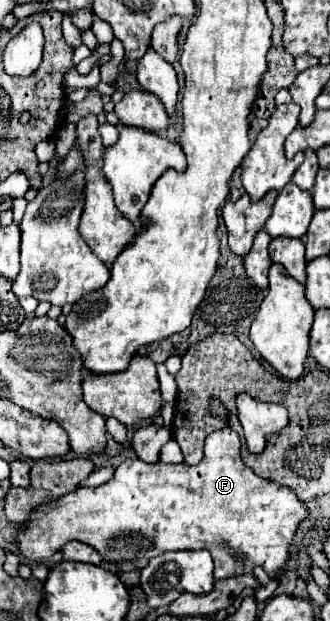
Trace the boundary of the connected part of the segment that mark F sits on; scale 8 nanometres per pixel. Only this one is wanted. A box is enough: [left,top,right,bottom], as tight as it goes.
[17,427,307,579]

